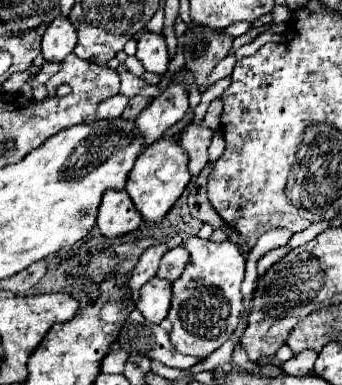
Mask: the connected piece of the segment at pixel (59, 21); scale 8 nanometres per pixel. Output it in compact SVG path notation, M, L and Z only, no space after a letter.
M58 16L46 28L42 40L42 56L48 62L62 62L74 50L76 40L78 40L78 32L68 20L68 16Z

